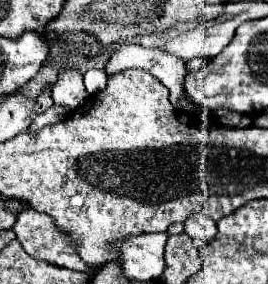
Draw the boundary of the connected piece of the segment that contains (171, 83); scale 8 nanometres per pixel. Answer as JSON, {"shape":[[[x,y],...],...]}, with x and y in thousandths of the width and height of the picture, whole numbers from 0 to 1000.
{"shape":[[[455,155],[396,218],[388,254],[396,268],[425,268],[433,254],[522,239],[582,268],[627,317],[634,317],[634,359],[679,387],[664,366],[687,331],[687,211],[590,176],[590,169],[545,169],[522,155]]]}

